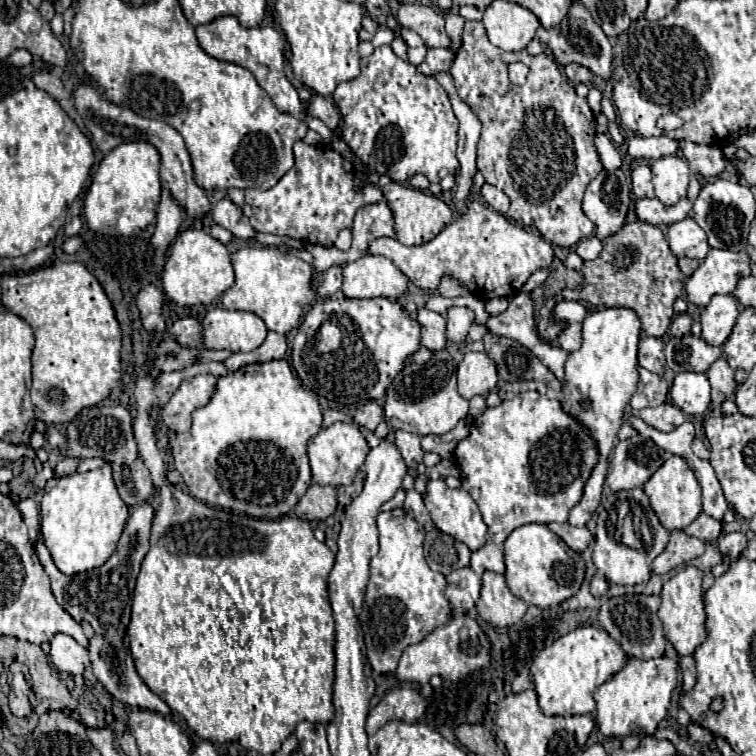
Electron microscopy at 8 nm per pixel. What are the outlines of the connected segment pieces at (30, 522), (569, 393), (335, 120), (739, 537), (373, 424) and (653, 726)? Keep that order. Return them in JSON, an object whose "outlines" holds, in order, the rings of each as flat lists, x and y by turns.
{"outlines":[[[27,498,27,500,21,500,17,504,17,508,19,508,19,512,21,512,21,516,23,516,23,520,29,528,29,542,35,544,38,541,38,532,40,530,39,506,31,498]],[[605,308,591,312,583,322,583,344,577,352,571,352,565,362,565,384,563,384,563,410,573,416,581,426,589,430,597,446,597,464,591,470,583,486,583,496,579,504,569,514,571,526,585,526,593,516,601,500,603,482,607,476,607,458,617,444,617,432,625,418,625,406,637,390,637,344,641,334,641,322,633,310,625,308]],[[313,94,311,98,311,104,309,104,309,114,323,120,327,124,329,130,337,130,339,128,339,112,337,112,337,106,333,104,331,98,325,98,325,96,319,96,319,94]],[[731,532,719,536,719,550,729,560,737,560,745,548,747,548,747,538,743,532]],[[375,400,363,404,363,406,355,412,355,422,357,422,359,426,371,430,371,432,377,428,377,424,379,424,381,420,383,420,383,408,381,408]],[[663,656,641,662,629,658,627,664,605,684,601,684,593,698,597,702,597,726,603,736,649,736,657,730,657,724,665,718,671,704,671,694,677,686,677,664]]]}

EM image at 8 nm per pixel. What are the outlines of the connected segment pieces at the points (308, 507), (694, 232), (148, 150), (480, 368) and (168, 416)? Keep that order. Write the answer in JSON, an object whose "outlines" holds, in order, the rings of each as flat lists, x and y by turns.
{"outlines":[[[315,482,295,504,295,514,303,520,325,520,337,508,337,490,333,486,317,486]],[[687,216,687,218,683,218,683,220,669,226,667,242,669,242,671,252,677,258,703,260,709,252,707,234,691,216]],[[125,142,101,160,85,196,85,222,93,232,109,236,139,234,155,220,159,200,161,182,157,148,149,142]],[[467,352,463,362,457,368,457,386,459,386,459,394,467,400,471,400,473,396,481,394,489,394,495,386,497,386,497,368,495,362,485,354,485,352]],[[211,374,185,380,171,400,161,408,161,420,173,432,187,432,193,410,205,406,215,392,217,378]]]}

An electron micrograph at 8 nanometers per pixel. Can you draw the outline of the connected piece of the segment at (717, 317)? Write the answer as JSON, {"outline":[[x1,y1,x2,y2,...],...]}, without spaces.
{"outline":[[713,296,711,304,701,312,701,326,703,326,701,338,711,346,723,346,735,326,737,316,739,316,739,302,733,296]]}

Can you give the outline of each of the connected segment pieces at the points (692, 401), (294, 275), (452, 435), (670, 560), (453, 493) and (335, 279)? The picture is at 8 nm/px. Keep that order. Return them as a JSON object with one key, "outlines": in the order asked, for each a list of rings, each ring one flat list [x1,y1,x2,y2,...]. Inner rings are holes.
{"outlines":[[[681,372,673,380,669,396,671,402,685,414,689,416,705,414,705,410,711,404,711,386,705,374]],[[245,246,231,256,235,284,223,292,221,302,227,310,245,310,257,314,267,330,289,334,299,326,303,308,313,300,313,268,301,258,283,252,277,246]],[[461,420,451,432,441,434,441,436,423,436,421,438,421,446,425,452,435,452,439,456,451,456,455,446,469,436,469,426,465,420]],[[675,530,671,534,671,540,667,548,653,560,653,572,655,574,667,574,669,570,701,556,705,552,705,544,699,538,687,536,683,530]],[[429,480,427,494,423,500,425,500,425,506,427,506,431,518,433,518,433,524,441,532,461,540,463,544,469,546,469,550,479,550,487,542,487,526,481,520,481,512,477,508,477,504,473,502,473,498,469,494,465,494,465,490,451,490,445,484,445,480]],[[339,264,331,266,329,272,327,272,327,278,321,282,317,294,321,294,321,296,335,294,341,288,341,270,343,270,343,266,339,266]]]}

